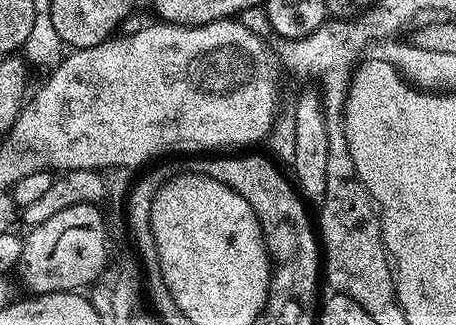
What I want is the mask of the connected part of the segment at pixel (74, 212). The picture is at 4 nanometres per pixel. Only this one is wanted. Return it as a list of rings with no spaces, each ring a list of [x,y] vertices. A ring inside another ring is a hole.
[[[97,205],[65,207],[65,211],[34,226],[23,242],[21,270],[31,287],[30,292],[73,293],[94,285],[109,263],[109,242],[105,233],[103,211]]]

